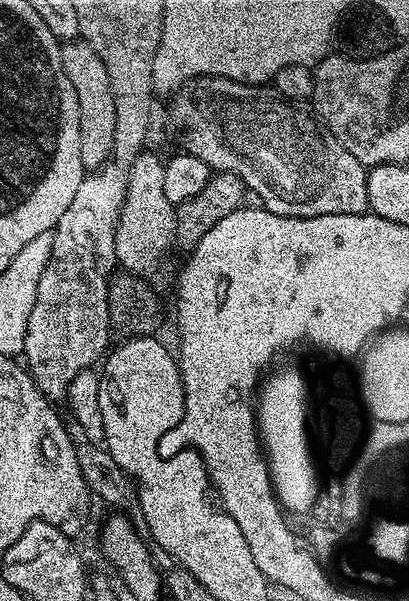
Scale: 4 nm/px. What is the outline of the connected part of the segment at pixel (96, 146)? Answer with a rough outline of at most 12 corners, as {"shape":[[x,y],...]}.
{"shape":[[65,42],[60,60],[78,97],[82,165],[108,162],[114,93],[102,57]]}

